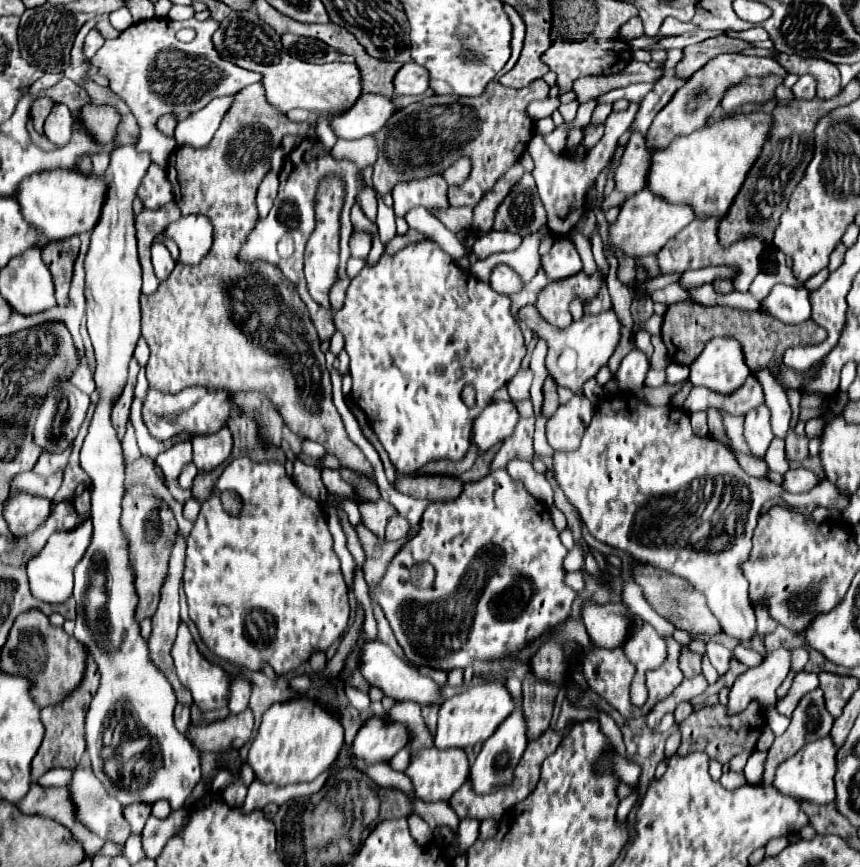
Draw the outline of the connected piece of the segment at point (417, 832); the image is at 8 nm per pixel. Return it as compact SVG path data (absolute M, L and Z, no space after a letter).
M419 816L408 817L408 826L411 836L422 847L425 847L433 837L433 832L428 829L428 824Z

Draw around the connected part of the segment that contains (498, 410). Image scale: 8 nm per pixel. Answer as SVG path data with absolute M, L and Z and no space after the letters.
M492 402L474 422L474 442L478 450L488 450L490 446L508 438L520 420L520 412L512 402Z

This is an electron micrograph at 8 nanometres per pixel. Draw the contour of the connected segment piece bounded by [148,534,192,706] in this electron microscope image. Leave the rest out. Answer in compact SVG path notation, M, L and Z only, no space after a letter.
M178 534L178 540L174 544L174 550L172 550L172 558L170 558L170 570L168 570L168 578L166 578L166 584L162 586L162 600L160 600L160 606L156 610L156 614L152 616L152 634L148 638L148 648L150 648L150 660L154 662L156 668L160 668L164 672L164 676L168 678L168 682L172 684L174 692L176 692L176 698L180 704L186 704L190 706L192 704L192 696L190 696L190 690L184 688L176 676L176 668L174 668L174 660L170 656L170 650L172 650L172 644L174 644L174 638L176 638L176 630L178 630L178 622L180 622L180 608L178 608L178 588L180 588L180 580L182 580L182 570L184 570L184 554L186 550L186 542L184 538Z

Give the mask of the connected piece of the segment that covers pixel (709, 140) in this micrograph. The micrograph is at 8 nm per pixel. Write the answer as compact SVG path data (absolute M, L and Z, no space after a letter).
M734 114L722 122L708 124L706 128L700 128L700 130L692 132L690 136L676 138L666 150L660 150L652 156L650 172L646 176L646 188L670 204L690 206L694 210L696 218L722 220L726 216L734 196L738 194L738 190L746 178L746 172L752 168L754 160L758 158L758 152L762 150L762 144L770 132L770 124L772 124L772 120L766 114Z

